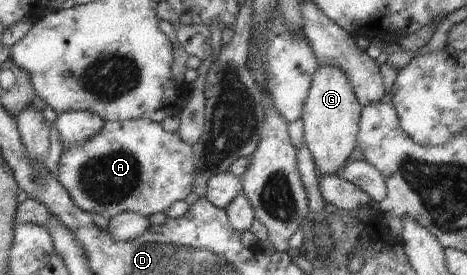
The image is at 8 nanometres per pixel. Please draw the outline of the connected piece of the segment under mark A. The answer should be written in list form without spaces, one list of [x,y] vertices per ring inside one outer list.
[[[153,120],[107,121],[105,128],[91,140],[77,146],[62,146],[58,164],[58,180],[70,193],[71,200],[87,214],[100,214],[113,219],[127,212],[137,212],[145,218],[164,213],[179,200],[185,200],[195,186],[195,158],[193,148],[177,132],[169,133]]]

